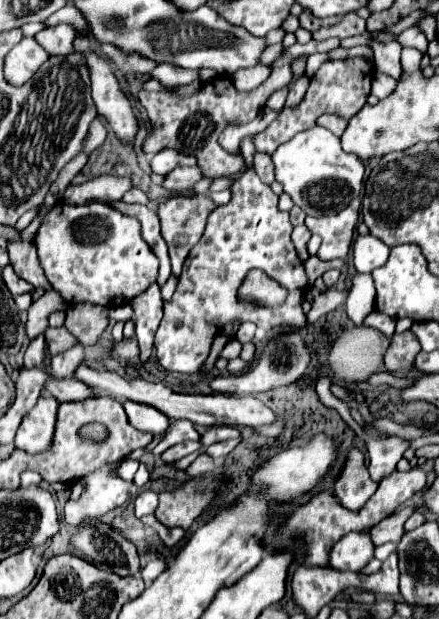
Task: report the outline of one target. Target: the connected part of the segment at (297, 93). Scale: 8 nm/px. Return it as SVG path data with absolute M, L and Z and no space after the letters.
M301 76L301 78L297 78L295 82L287 84L289 94L287 94L287 102L285 102L285 106L297 106L297 102L301 102L301 98L305 96L307 86L309 86L309 78L307 78L307 76Z

